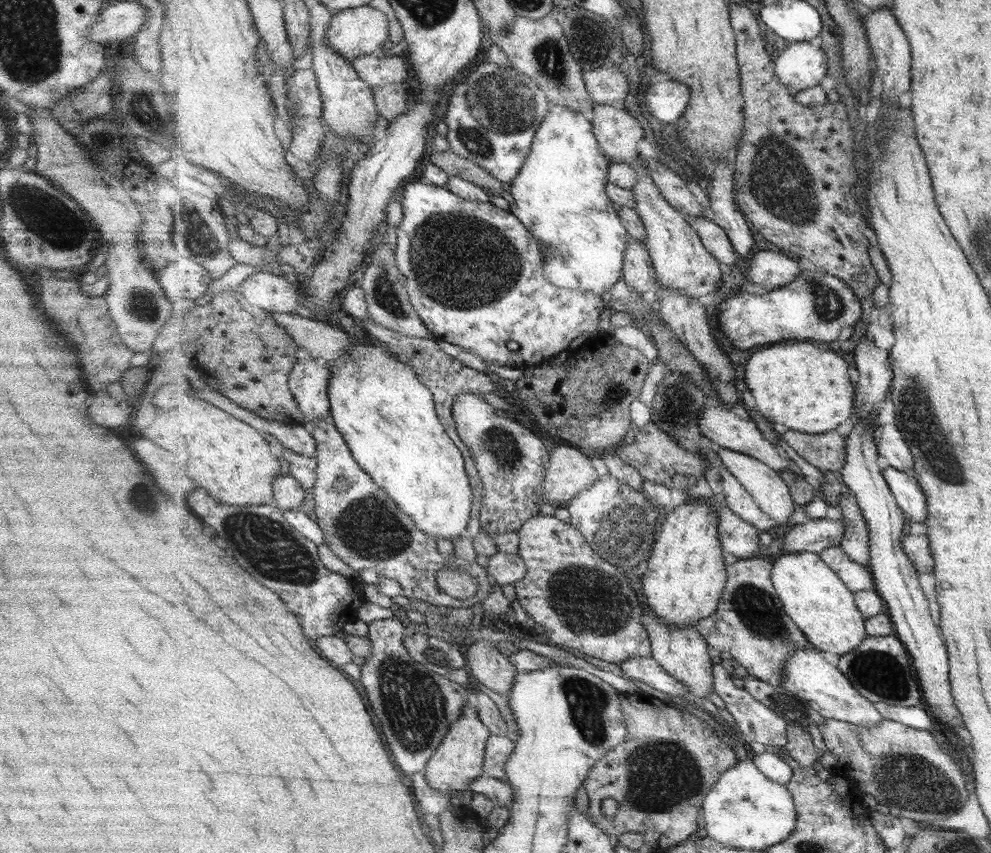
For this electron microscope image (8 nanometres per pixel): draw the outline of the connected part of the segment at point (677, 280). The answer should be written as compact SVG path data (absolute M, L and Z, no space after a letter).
M644 163L638 164L638 173L637 186L631 189L637 198L635 210L647 229L645 244L652 256L659 285L676 288L693 298L713 292L715 284L721 278L721 263L706 249L699 233L687 222L685 215L673 208L661 195L659 187L653 182Z

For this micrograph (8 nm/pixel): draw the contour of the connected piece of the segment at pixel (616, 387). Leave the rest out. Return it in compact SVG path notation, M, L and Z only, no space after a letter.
M595 335L586 340L578 351L572 351L563 361L551 366L535 365L524 368L522 377L516 381L517 392L524 410L550 434L571 440L577 448L590 453L607 453L623 444L631 424L631 402L642 397L650 360L637 348L626 346L611 336Z

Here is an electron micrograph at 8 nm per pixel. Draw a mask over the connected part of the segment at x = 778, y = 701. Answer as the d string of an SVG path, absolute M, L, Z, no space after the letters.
M747 675L743 678L744 687L757 700L763 702L775 710L777 714L784 716L789 722L798 722L803 726L809 726L813 722L819 724L826 721L823 715L819 714L809 703L781 685L765 683L755 676Z

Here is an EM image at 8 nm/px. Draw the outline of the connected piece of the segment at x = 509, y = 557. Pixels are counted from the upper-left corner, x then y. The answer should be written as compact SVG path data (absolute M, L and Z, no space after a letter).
M498 553L490 558L488 575L495 579L495 585L505 586L526 578L528 567L519 554Z

